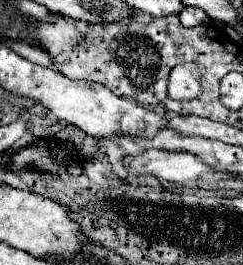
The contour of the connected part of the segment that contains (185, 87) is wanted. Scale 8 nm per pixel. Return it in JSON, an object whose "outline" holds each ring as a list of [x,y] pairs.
{"outline":[[[181,63],[171,69],[169,97],[177,101],[193,101],[203,93],[201,71],[197,63]]]}

